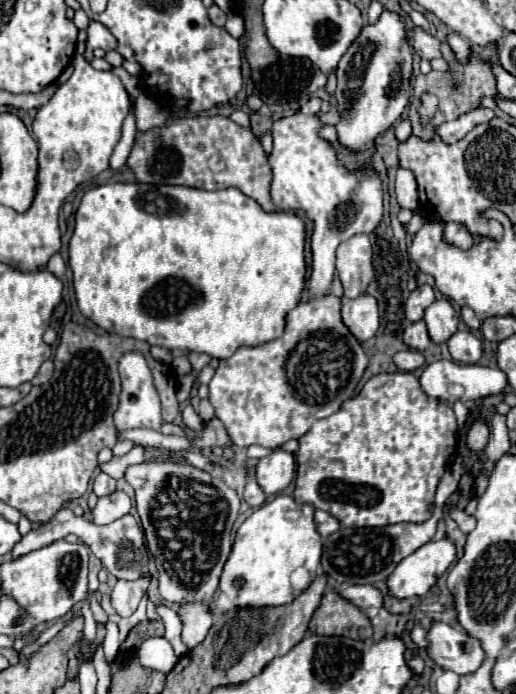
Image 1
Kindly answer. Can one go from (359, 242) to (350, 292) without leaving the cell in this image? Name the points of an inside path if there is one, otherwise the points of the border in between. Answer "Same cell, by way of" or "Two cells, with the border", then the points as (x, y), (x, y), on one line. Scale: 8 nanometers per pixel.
Same cell, by way of (351, 291)

